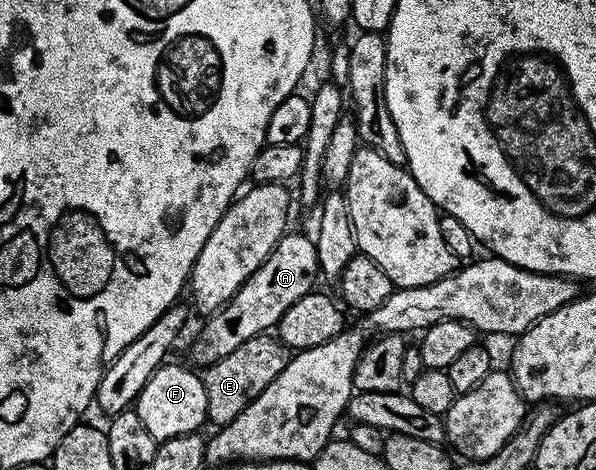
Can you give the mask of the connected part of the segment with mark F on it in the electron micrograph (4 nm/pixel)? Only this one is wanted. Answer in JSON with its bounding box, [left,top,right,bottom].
[133,362,207,441]

